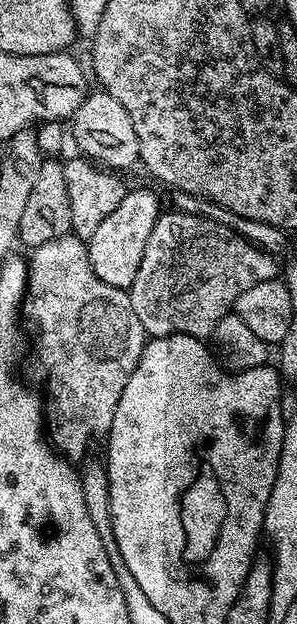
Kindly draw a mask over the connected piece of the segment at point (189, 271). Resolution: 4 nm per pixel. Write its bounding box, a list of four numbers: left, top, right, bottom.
[128,209,277,339]

